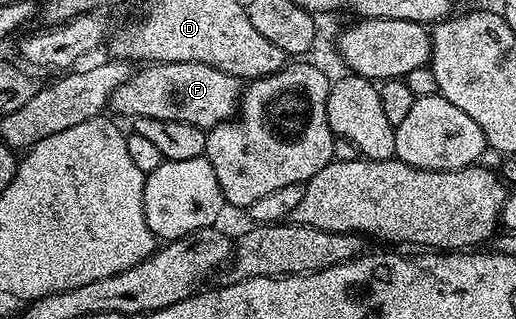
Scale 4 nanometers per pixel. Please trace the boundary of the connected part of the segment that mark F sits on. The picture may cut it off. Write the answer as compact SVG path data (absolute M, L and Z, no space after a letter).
M165 61L147 63L140 69L143 70L140 73L139 70L132 72L130 79L121 83L117 91L113 91L109 106L112 114L120 113L128 119L137 117L173 119L193 123L210 131L219 122L232 120L236 116L245 93L240 78L225 71L217 71L217 67L209 67L205 63Z

